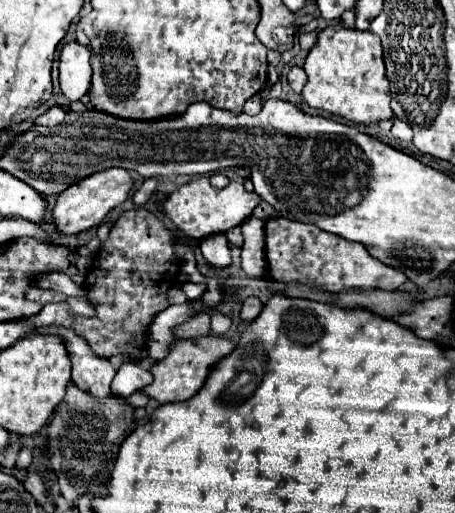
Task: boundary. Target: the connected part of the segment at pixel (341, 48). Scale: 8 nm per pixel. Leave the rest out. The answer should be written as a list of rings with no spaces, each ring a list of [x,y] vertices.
[[[335,20],[335,24],[319,30],[317,42],[309,50],[303,70],[309,80],[301,94],[311,108],[339,114],[355,124],[371,124],[393,116],[381,42],[371,30],[361,32],[357,28],[347,28],[341,20]]]

